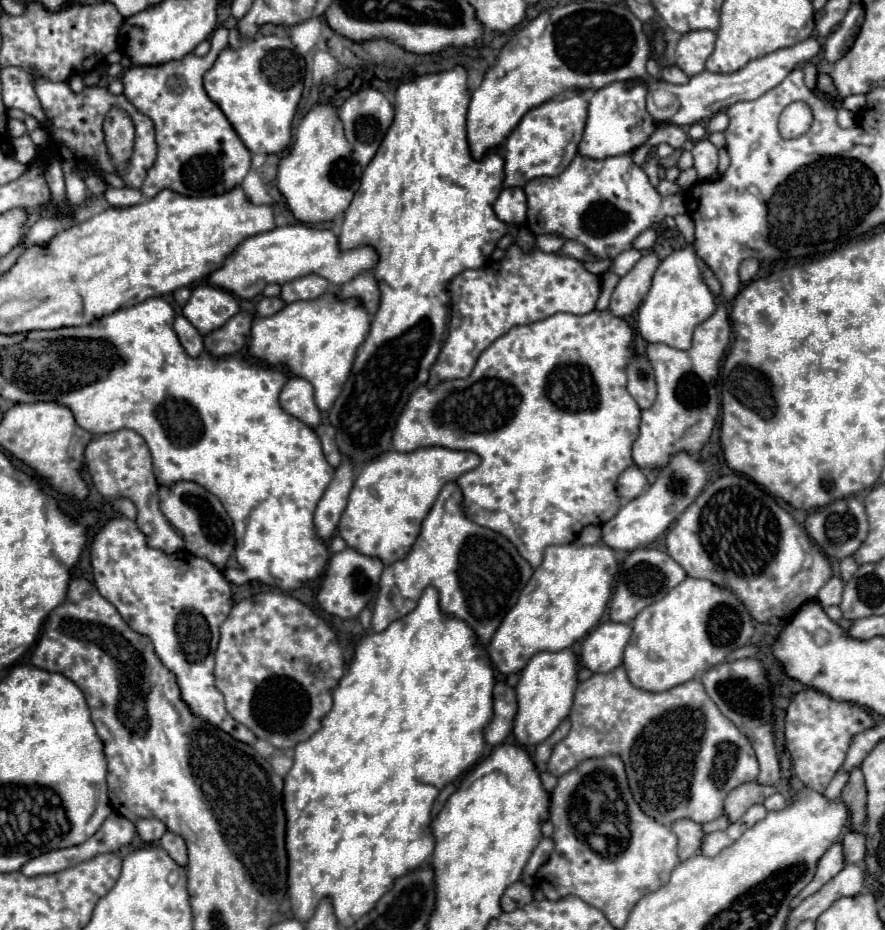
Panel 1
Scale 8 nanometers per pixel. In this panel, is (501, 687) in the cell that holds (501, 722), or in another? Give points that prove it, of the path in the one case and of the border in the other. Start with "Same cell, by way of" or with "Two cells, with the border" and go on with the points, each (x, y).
Same cell, by way of (512, 707)

